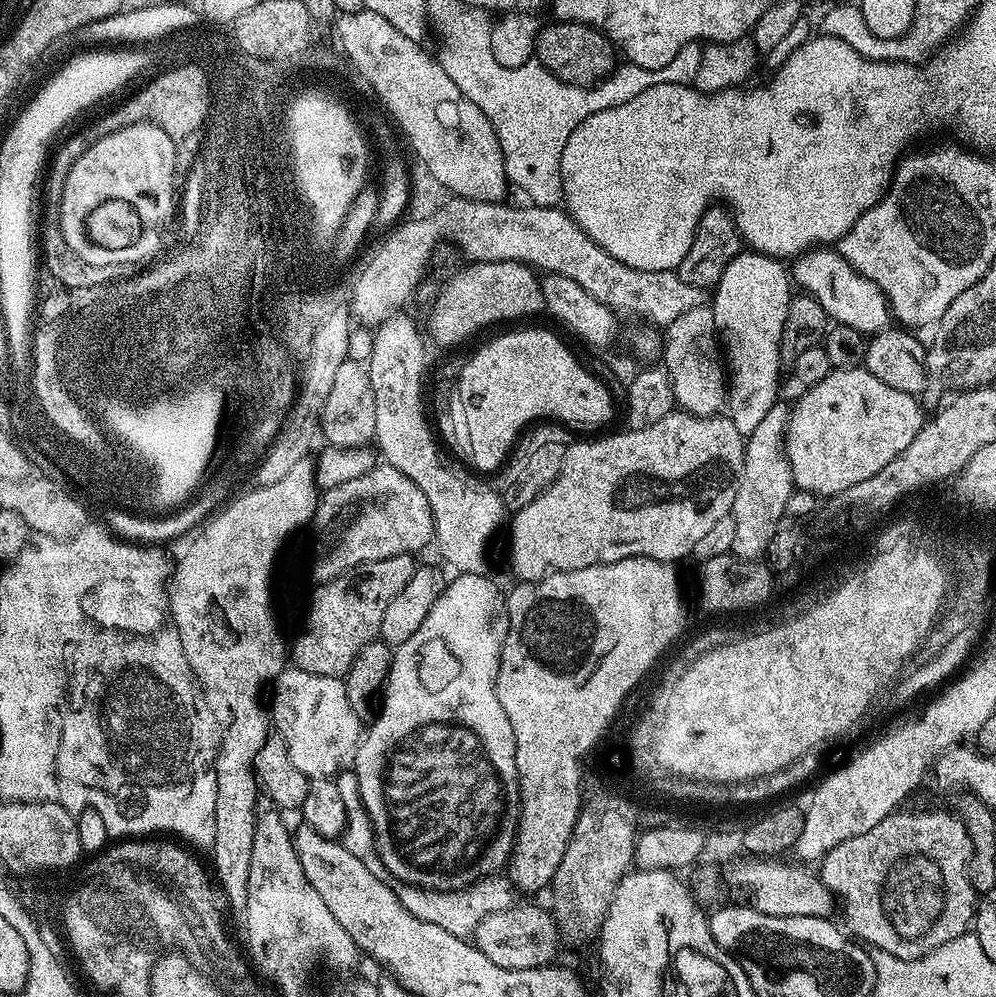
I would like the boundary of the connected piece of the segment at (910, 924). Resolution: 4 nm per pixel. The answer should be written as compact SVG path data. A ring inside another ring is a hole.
M897 810L893 812L892 815L882 818L882 822L878 822L878 826L873 826L871 830L866 830L866 834L858 834L858 838L846 838L846 842L834 846L834 850L830 850L824 855L823 861L818 868L818 875L820 881L832 891L833 897L835 897L839 903L841 900L841 902L845 904L845 925L843 924L843 927L847 929L857 941L863 942L873 949L894 954L896 958L902 958L903 960L920 960L924 956L930 955L931 952L937 952L942 946L946 946L946 942L965 935L965 933L973 927L974 917L978 907L978 893L969 876L969 861L972 859L973 848L964 820L962 820L959 815L953 814L953 816L951 816L948 812L904 811L905 810Z

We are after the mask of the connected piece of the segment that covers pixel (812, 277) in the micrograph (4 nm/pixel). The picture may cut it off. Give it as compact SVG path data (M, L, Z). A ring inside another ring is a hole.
M817 246L795 257L790 264L790 276L797 289L813 296L822 306L822 310L826 310L829 321L845 324L865 334L882 332L893 323L892 309L884 296L884 291L874 282L870 282L870 278L858 274L858 270L854 270L850 266L850 262L846 262L846 258L842 258L839 251L833 250L831 247Z

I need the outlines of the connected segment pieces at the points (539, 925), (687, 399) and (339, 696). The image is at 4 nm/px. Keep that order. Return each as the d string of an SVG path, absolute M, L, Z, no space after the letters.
M516 904L513 908L497 907L478 922L474 943L490 962L510 970L547 968L553 963L558 945L558 929L551 911L536 904Z
M711 307L689 310L686 314L674 318L674 322L670 322L663 329L662 367L672 383L676 403L683 411L689 412L692 416L719 416L725 411L728 399L726 364L722 359L722 348L718 343L718 333Z
M288 666L276 676L271 692L270 720L275 731L284 739L290 762L294 762L294 766L298 766L298 770L302 770L302 774L306 774L309 780L335 777L345 767L344 759L353 755L362 739L362 717L356 713L354 706L350 706L343 679L339 676L310 674L301 668Z

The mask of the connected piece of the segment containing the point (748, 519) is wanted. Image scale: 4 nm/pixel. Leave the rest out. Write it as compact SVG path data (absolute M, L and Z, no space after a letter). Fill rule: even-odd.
M778 402L758 422L758 427L744 441L744 469L736 486L736 497L730 515L734 520L735 535L731 555L739 560L759 561L767 548L777 539L776 527L785 519L784 511L794 491L792 471L784 453L784 435L788 432L789 405Z

